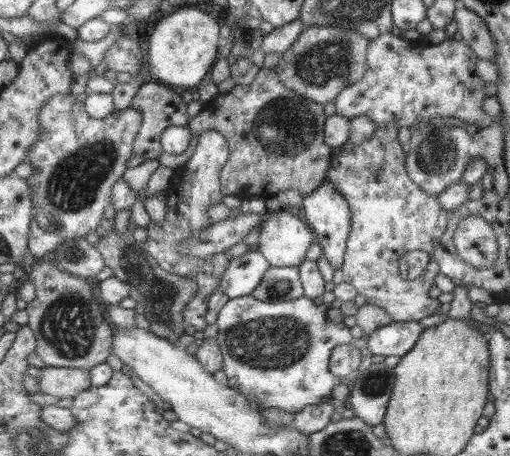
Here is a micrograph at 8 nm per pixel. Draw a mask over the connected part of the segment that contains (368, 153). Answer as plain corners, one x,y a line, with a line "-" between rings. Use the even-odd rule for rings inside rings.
379,124
376,125
375,132
372,137
369,137
363,145
355,145
351,147
351,151
341,151
339,154
331,157
331,162
329,163
329,169
327,169
327,174
323,178
323,183
329,183
348,205
351,221
351,229
346,239
346,248
343,256
343,261
341,265
341,272
343,273
343,282
349,283
353,289
355,289
357,294
363,295
366,299
367,304
376,305
378,308
383,309
385,313
392,319
393,322
401,321
419,321
422,317
427,317
432,315
432,313
441,305
436,299
429,297
428,291
434,285
434,277
439,274
438,263
431,257
432,251
439,245
440,237
443,235
445,228
447,226
447,212
443,207
440,207
439,201
437,201
435,196
428,195
417,188
409,177
407,172
405,172
405,151
404,147
399,145
397,141
398,129
395,128
393,124
-
414,249
425,251
429,254
430,258
427,262
425,270
417,279
401,279
398,271
399,259
405,255
408,251
413,251

